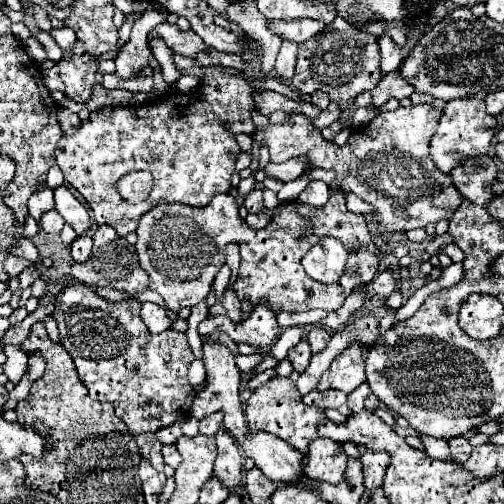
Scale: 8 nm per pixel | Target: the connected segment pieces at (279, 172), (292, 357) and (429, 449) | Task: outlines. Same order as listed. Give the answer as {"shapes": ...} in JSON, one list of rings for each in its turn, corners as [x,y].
{"shapes":[[[[290,158],[282,164],[274,164],[274,162],[268,162],[268,166],[264,168],[264,172],[268,176],[274,176],[282,182],[290,182],[290,180],[296,180],[298,176],[302,176],[310,166],[306,166],[306,158]]],[[[304,338],[294,348],[290,348],[290,352],[288,352],[288,360],[292,362],[294,370],[300,372],[300,374],[308,368],[310,358],[312,358],[312,350],[310,350],[310,344]]],[[[422,436],[422,442],[426,446],[426,454],[432,456],[434,460],[450,460],[450,448],[448,448],[446,440]]]]}

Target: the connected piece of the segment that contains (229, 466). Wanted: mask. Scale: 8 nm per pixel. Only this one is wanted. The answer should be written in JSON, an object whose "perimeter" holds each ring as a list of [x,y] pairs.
{"perimeter":[[[220,430],[216,434],[216,446],[218,446],[218,458],[216,458],[216,464],[214,464],[214,476],[232,494],[238,494],[242,498],[244,486],[242,486],[242,456],[240,456],[240,450],[238,450],[234,438],[226,430]]]}

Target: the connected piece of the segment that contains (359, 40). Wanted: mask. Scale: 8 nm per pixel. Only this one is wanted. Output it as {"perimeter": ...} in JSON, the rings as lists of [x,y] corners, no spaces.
{"perimeter":[[[336,16],[332,22],[332,34],[318,34],[300,44],[296,74],[290,80],[292,88],[302,94],[314,94],[322,90],[330,96],[330,100],[338,106],[348,106],[350,98],[372,90],[382,80],[382,70],[378,70],[380,54],[378,54],[378,36],[366,34],[364,30],[356,30],[344,18]]]}

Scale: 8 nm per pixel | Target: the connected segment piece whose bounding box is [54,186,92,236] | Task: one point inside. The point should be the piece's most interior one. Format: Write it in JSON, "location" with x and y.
{"location":[72,211]}

